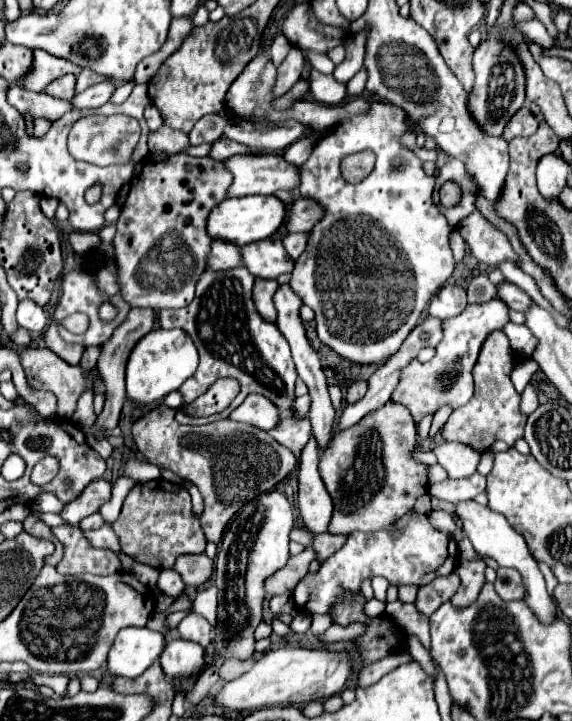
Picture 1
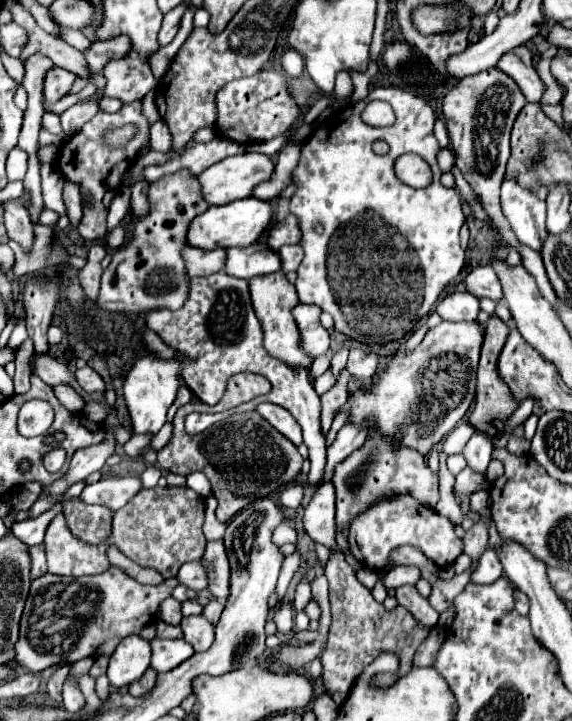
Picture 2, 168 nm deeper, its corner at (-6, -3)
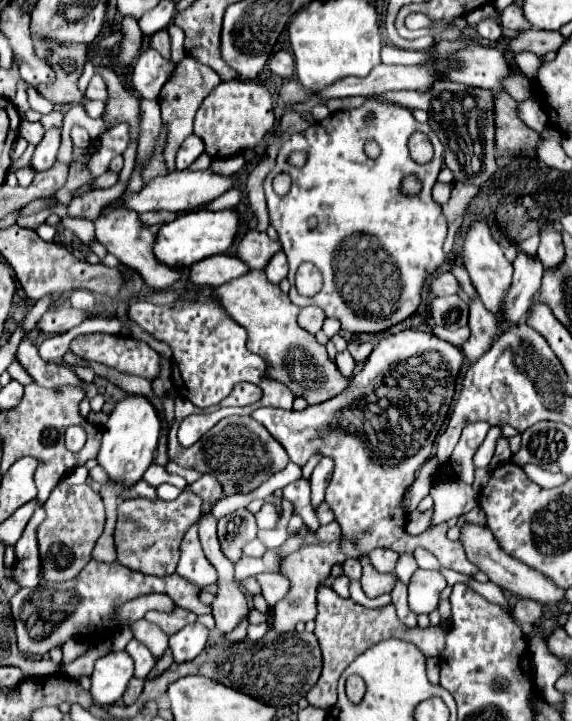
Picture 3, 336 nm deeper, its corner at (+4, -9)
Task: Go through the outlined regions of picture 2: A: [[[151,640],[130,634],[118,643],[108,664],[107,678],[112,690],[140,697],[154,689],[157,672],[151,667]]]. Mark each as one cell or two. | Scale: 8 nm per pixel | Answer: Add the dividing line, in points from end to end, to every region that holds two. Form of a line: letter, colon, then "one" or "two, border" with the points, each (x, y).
A: two, border (151, 667), (135, 681), (132, 681), (125, 690)

